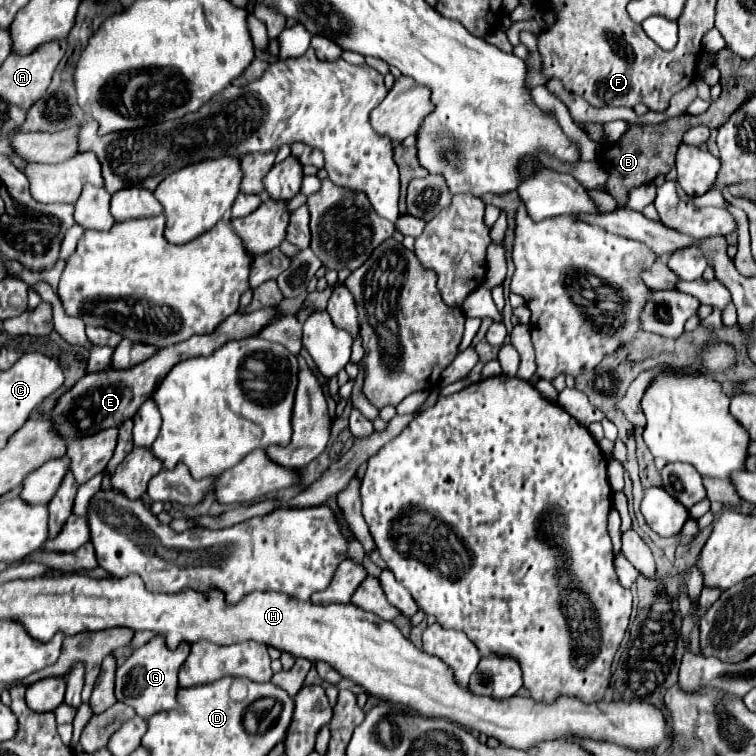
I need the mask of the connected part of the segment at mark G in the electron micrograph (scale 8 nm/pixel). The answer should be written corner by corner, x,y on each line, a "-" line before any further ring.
161,636
151,638
147,644
137,648
125,664
117,668
117,682
115,682
115,696
117,700
129,704
135,708
135,712
141,718
149,718
159,710
173,710
177,708
177,672
185,658
189,656
191,646
189,644
179,644
175,650
165,648
165,640

